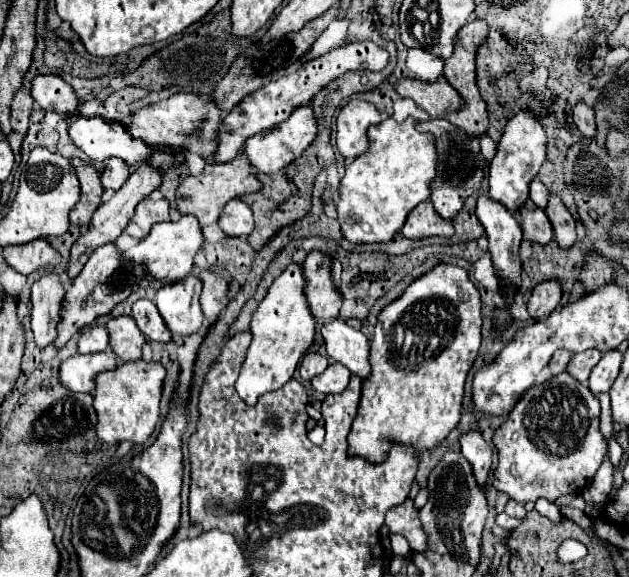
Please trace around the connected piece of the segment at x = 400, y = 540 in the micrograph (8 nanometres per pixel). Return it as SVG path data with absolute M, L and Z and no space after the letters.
M391 535L391 549L393 555L409 555L411 547L403 535Z

